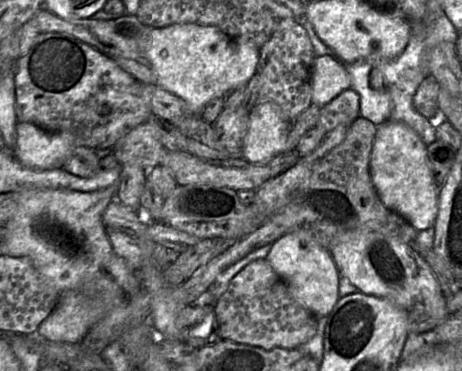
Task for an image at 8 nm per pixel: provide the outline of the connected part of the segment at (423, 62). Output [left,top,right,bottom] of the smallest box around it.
[345,29,436,145]

